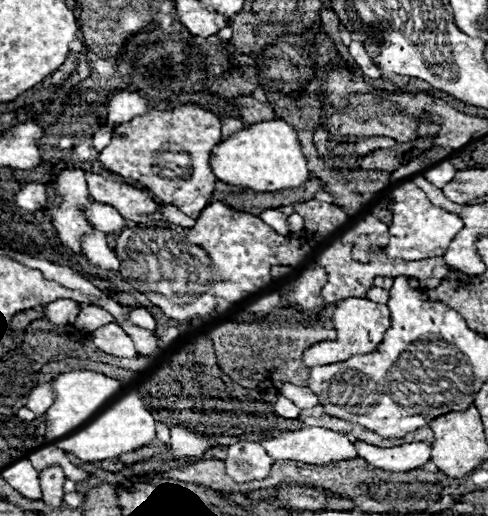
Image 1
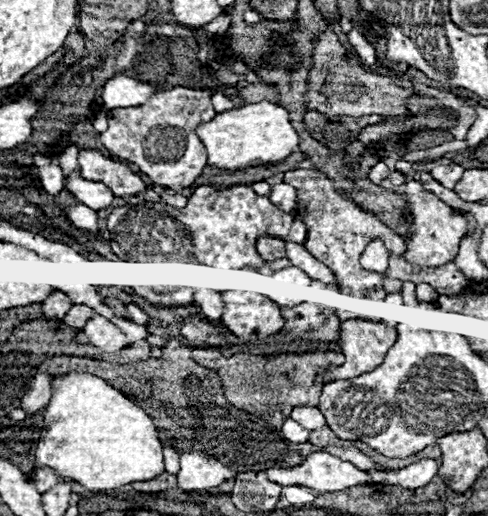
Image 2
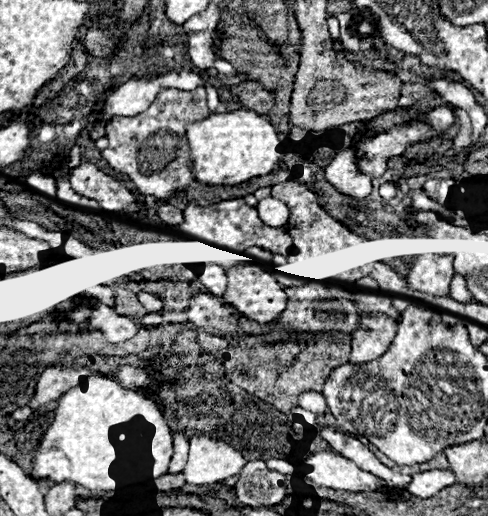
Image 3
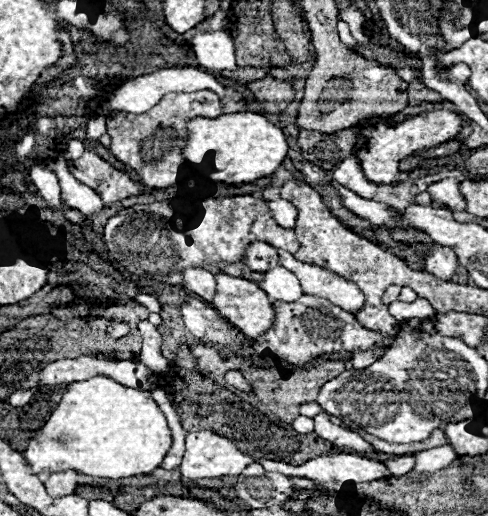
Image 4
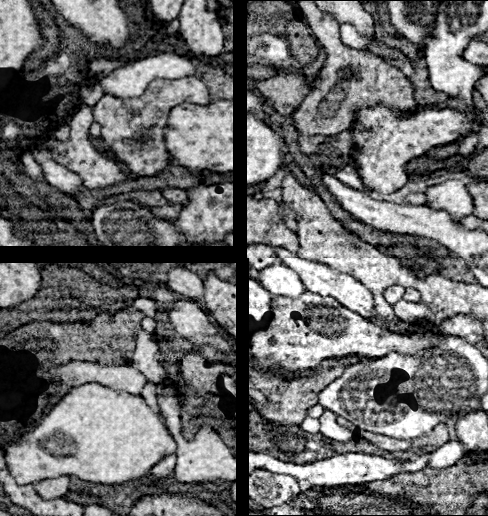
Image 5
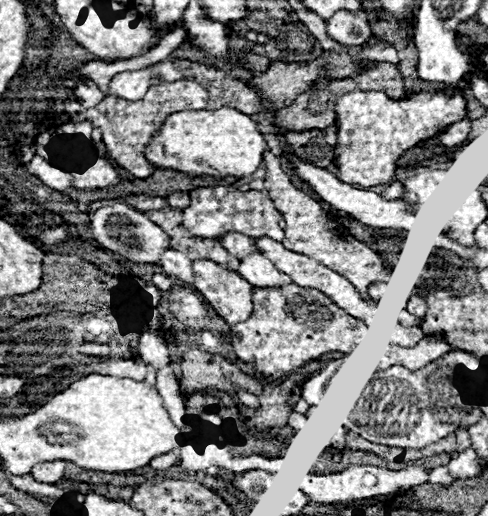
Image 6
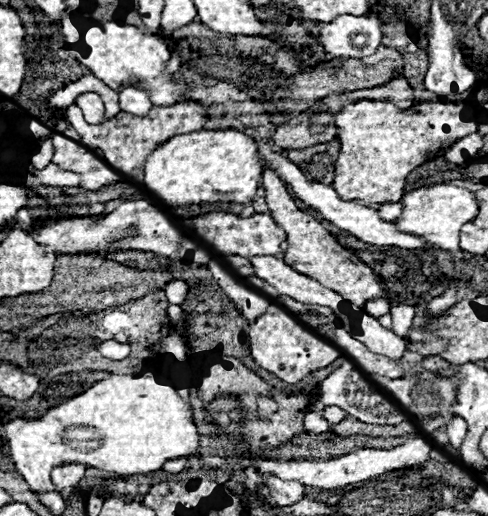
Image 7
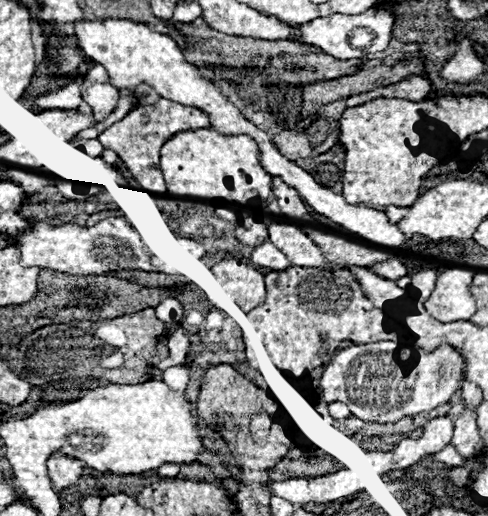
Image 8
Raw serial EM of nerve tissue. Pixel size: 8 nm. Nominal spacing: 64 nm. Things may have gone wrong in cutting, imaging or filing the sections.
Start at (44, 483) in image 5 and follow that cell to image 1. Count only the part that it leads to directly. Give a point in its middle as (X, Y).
(53, 479)

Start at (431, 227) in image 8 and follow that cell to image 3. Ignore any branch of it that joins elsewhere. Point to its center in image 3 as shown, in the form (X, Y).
(439, 190)

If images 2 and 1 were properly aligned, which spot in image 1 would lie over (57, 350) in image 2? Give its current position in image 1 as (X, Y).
(68, 354)

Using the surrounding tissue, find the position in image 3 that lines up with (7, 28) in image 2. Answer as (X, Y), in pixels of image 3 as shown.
(13, 48)

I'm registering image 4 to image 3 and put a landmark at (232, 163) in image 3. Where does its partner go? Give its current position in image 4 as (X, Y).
(241, 160)

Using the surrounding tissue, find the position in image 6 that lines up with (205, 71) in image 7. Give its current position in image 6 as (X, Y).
(201, 57)

